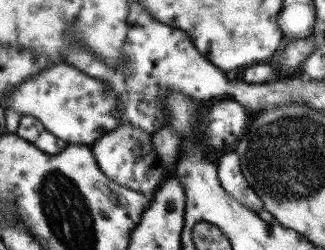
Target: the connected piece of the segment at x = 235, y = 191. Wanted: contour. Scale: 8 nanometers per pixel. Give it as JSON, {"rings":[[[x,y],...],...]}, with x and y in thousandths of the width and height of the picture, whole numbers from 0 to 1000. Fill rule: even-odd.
{"rings":[[[680,612],[671,624],[668,692],[686,756],[717,796],[760,824],[772,844],[800,848],[812,832],[809,804],[778,764],[742,684],[729,612]]]}

